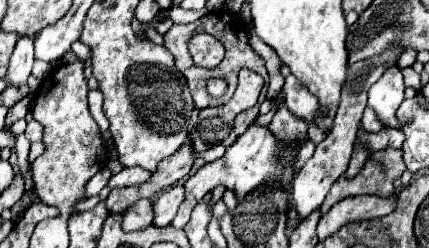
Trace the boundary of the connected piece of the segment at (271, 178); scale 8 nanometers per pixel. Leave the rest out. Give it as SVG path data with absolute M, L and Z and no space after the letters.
M257 122L249 124L249 128L235 138L235 142L225 150L225 154L219 160L207 162L203 164L193 176L189 176L185 180L185 200L173 220L175 228L183 228L191 216L191 210L195 208L195 204L199 204L199 200L203 200L203 196L211 190L215 190L217 186L225 186L225 190L233 190L237 202L241 202L247 194L251 194L255 188L261 188L267 182L275 182L279 184L279 188L283 188L289 196L291 196L291 182L295 176L295 168L291 166L293 158L297 156L297 152L301 150L303 144L299 144L299 148L279 148L275 136L271 136L271 130L267 126L261 126Z

